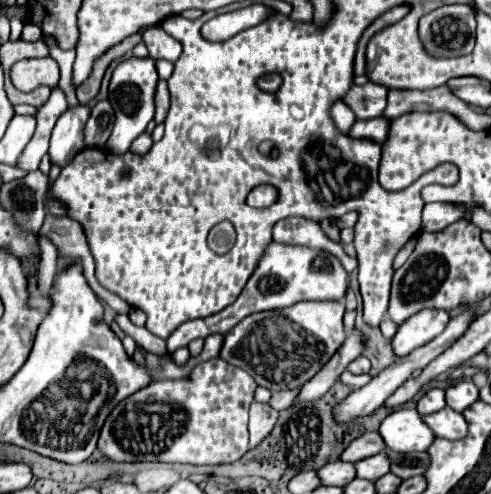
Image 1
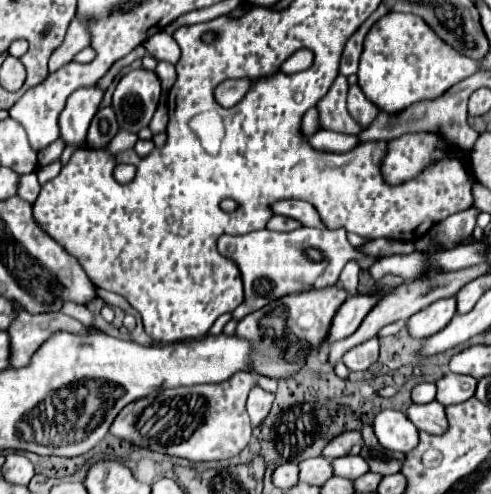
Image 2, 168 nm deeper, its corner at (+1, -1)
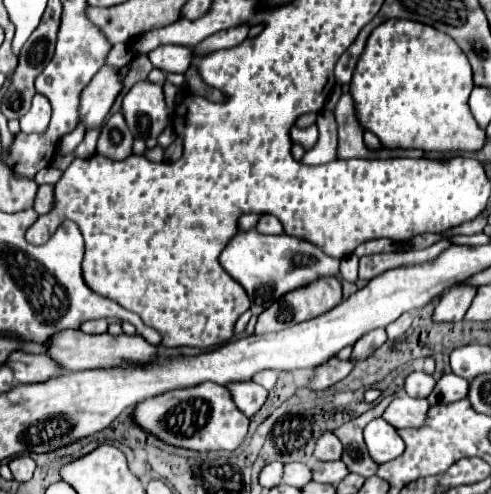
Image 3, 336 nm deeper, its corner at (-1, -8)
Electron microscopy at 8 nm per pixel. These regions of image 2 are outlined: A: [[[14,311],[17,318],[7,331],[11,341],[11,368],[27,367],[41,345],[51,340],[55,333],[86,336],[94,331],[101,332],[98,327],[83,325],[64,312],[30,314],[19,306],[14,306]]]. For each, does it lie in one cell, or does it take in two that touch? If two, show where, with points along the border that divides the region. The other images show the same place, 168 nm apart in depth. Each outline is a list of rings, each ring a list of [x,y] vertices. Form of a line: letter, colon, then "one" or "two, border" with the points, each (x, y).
A: one

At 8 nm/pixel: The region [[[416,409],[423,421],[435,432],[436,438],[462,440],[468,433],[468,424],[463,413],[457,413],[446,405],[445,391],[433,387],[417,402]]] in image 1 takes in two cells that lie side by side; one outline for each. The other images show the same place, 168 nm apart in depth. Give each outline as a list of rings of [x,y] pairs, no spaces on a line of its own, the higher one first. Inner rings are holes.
[[[433,387],[417,402],[416,409],[422,416],[427,416],[434,415],[435,412],[443,411],[445,405],[445,391],[442,388]]]
[[[448,405],[443,411],[435,412],[434,415],[422,416],[427,426],[435,432],[436,438],[445,440],[462,440],[468,433],[468,424],[463,413],[457,413]]]

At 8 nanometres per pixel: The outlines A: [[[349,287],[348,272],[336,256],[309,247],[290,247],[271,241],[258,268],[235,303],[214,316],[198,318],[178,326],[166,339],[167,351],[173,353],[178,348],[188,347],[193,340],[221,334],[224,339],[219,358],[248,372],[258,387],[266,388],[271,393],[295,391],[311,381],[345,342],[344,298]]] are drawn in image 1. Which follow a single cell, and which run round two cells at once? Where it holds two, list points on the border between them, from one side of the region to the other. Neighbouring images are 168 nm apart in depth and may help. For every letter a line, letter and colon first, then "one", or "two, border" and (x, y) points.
A: two, border (343, 301), (303, 300), (286, 307), (256, 311), (236, 323), (224, 335)

